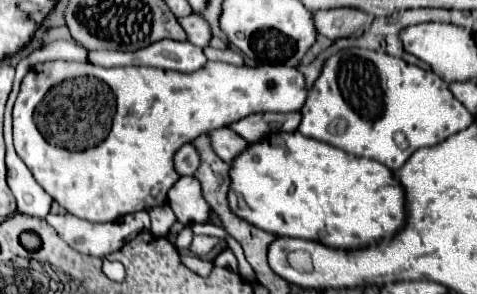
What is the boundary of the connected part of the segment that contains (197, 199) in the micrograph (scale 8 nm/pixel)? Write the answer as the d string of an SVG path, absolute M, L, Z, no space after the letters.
M181 177L175 183L175 189L169 193L169 205L177 217L185 217L185 225L209 223L211 219L211 209L195 177Z

